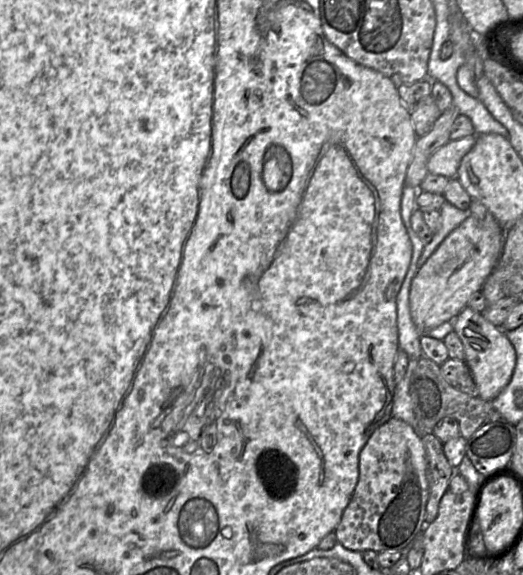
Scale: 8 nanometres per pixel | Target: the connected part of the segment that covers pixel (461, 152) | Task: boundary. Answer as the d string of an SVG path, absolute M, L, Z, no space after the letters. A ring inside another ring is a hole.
M470 135L459 140L450 140L437 149L428 159L428 172L448 179L454 178L463 157L474 146L476 137L477 135Z

